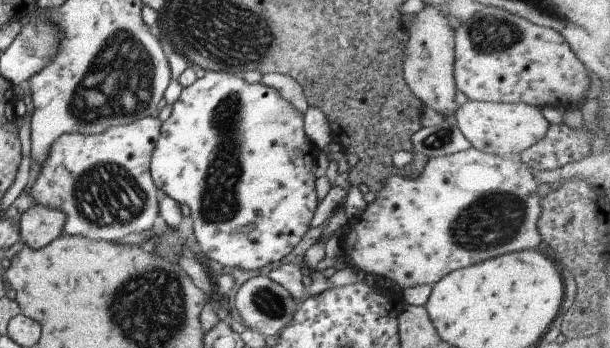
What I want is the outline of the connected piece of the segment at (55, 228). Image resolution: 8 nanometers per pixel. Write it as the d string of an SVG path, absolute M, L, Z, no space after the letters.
M34 205L22 215L17 224L20 242L32 250L44 248L49 242L62 235L62 228L66 222L64 216L66 214L62 210Z

